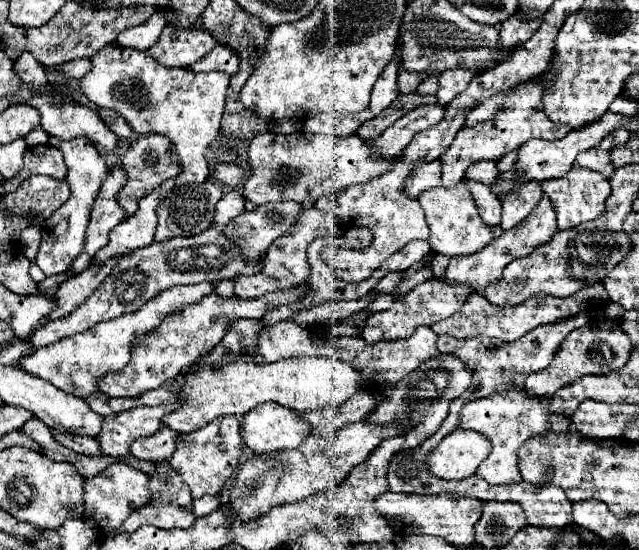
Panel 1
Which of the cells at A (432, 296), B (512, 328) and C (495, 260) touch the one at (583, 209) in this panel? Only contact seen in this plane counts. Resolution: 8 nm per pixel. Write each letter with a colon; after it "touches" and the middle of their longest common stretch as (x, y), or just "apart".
A: apart
B: apart
C: touches (554, 208)

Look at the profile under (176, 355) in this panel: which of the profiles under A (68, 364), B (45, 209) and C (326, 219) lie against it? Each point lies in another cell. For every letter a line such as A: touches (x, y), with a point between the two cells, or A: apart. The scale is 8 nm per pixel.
A: touches (145, 335)
B: apart
C: touches (269, 292)

